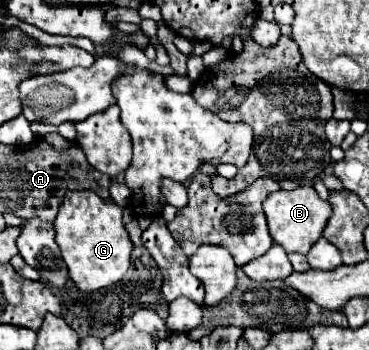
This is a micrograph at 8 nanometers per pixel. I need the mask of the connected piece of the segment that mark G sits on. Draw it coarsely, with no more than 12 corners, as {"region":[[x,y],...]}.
{"region":[[70,191],[54,227],[70,279],[90,293],[128,271],[122,207]]}

